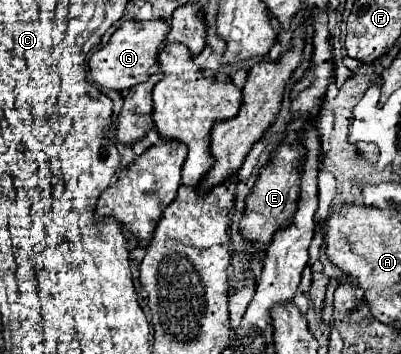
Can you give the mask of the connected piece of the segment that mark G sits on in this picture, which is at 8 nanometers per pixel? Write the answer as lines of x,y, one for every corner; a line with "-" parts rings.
124,20
122,26
110,36
108,44
96,50
90,56
90,78
104,88
110,90
128,90
140,82
146,82
152,74
158,72
158,52
166,40
168,22
164,20

